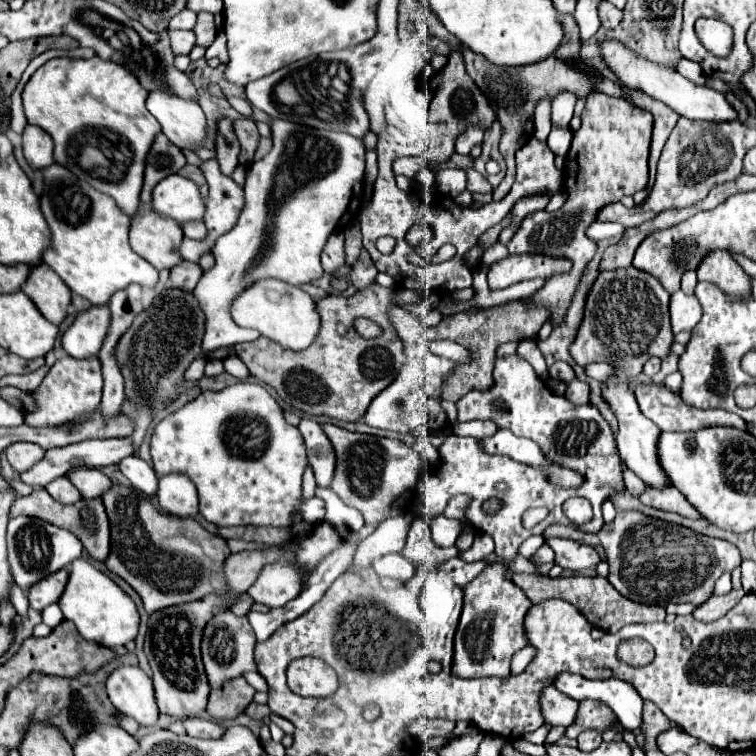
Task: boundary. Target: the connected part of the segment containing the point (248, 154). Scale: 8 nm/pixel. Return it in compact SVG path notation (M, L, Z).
M240 118L240 120L234 120L234 132L240 140L240 146L242 146L242 152L240 152L240 164L242 166L250 166L252 164L252 156L256 152L256 146L258 146L258 140L260 140L260 134L256 130L256 124L252 118Z

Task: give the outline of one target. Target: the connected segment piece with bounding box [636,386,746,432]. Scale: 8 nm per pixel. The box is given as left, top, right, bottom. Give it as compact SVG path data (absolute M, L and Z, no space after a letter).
M638 386L636 388L636 400L640 404L640 410L646 418L650 418L662 432L694 432L710 426L734 426L734 428L746 428L746 422L732 412L726 410L696 410L692 406L686 406L678 394L670 392L666 386Z

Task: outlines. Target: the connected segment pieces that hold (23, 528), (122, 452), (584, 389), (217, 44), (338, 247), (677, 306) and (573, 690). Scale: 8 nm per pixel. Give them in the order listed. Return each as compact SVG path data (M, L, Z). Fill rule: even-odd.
M18 516L8 522L8 562L16 584L24 592L30 590L34 582L46 578L48 574L54 574L64 566L70 566L70 562L74 562L80 554L82 554L80 540L64 528L28 516Z
M108 438L108 440L84 440L84 442L76 442L70 446L62 446L62 448L50 448L44 456L44 460L40 460L34 468L30 468L28 472L22 472L22 482L28 486L46 486L48 482L52 482L58 476L64 476L66 472L70 472L72 468L80 468L80 466L88 466L88 468L102 468L108 464L118 464L122 458L132 454L132 440L130 438Z
M572 380L564 396L574 404L586 404L590 400L590 386L582 380Z
M222 32L216 34L216 40L212 42L212 46L208 46L206 50L206 58L220 58L222 64L228 62L228 52L226 52L226 36Z
M334 232L322 252L322 268L326 274L336 274L338 268L346 266L346 254L344 254L344 238L342 232Z
M682 290L670 296L670 324L674 334L682 330L692 330L700 318L702 308L696 296L686 296Z
M558 674L554 678L554 686L568 694L574 700L600 700L612 708L612 712L618 716L620 724L630 730L634 735L643 734L642 728L642 696L634 690L634 686L618 680L588 680L576 674ZM576 680L576 682L570 682Z

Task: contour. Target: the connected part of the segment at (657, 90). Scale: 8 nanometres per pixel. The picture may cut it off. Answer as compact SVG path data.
M606 40L602 44L602 54L604 54L606 64L616 72L616 76L628 88L642 90L644 94L668 104L680 116L686 116L686 118L692 118L692 120L710 120L710 122L732 122L732 120L738 120L738 112L730 106L730 102L724 98L724 94L720 94L720 92L716 92L712 88L706 88L706 86L694 86L690 80L686 80L676 70L656 66L656 64L636 56L634 52L624 48L620 42Z

